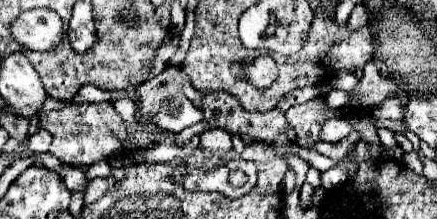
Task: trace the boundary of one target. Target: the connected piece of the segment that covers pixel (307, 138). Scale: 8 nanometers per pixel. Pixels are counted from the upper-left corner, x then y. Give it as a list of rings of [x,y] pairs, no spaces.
[[[308,100],[304,104],[296,104],[286,112],[288,124],[296,130],[298,134],[298,146],[310,148],[314,142],[318,142],[320,128],[326,120],[336,118],[336,110],[324,110],[326,102],[324,100]]]

